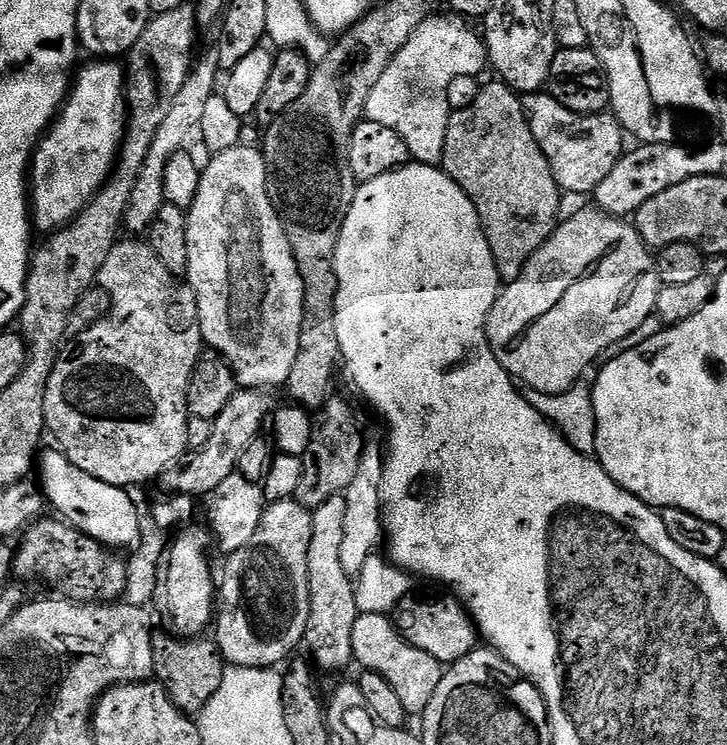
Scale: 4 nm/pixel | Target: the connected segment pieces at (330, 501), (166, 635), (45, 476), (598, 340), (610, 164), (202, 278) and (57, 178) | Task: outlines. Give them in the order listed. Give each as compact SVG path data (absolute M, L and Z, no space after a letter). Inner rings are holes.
M343 494L326 498L322 506L311 509L311 514L310 554L306 554L310 618L306 622L303 643L306 648L308 644L307 655L311 657L319 671L321 668L324 672L340 672L343 668L353 667L352 635L354 622L360 616L356 605L356 585L350 572L348 576L348 568L344 565L346 498Z
M160 630L152 637L154 646L154 673L159 683L164 685L166 694L178 706L178 710L189 714L198 714L218 694L226 661L216 645L215 639L174 638L167 630Z
M45 451L38 460L42 491L47 503L57 508L59 515L71 527L93 536L99 544L113 550L132 548L140 540L140 512L134 501L128 497L129 493L123 488L115 488L106 482L98 482L98 478L90 478L63 451ZM45 455L45 456L44 456ZM44 483L44 484L43 484Z
M589 206L589 208L582 209L581 212L574 213L569 220L561 219L557 223L556 229L552 231L552 237L532 255L530 262L526 262L522 274L518 274L518 278L507 281L501 287L500 295L497 296L486 322L488 341L498 362L502 362L502 366L510 373L512 379L523 385L525 389L548 395L562 394L581 383L583 376L580 375L588 367L591 369L595 365L598 354L602 354L602 350L606 350L606 346L614 346L614 342L622 342L622 338L626 338L626 334L634 334L634 330L638 330L638 326L642 326L642 322L646 322L646 318L654 315L661 287L653 249L642 242L635 223L625 222L621 217L612 216L595 206Z
M544 90L527 93L523 101L530 134L534 134L534 142L538 142L542 154L546 154L550 174L554 174L554 182L561 193L595 193L598 182L602 182L602 178L606 178L606 174L614 170L626 151L626 133L621 128L620 121L611 111L583 116L574 110L566 110L562 102L558 102Z
M241 146L225 148L217 151L213 156L216 157L208 165L206 163L203 165L198 194L188 212L188 274L186 283L192 293L196 295L198 302L198 318L200 319L200 334L203 343L211 351L222 356L225 362L232 367L237 385L240 388L276 390L279 384L280 387L287 385L290 370L294 370L294 358L298 358L300 335L302 334L302 314L304 313L302 274L298 274L298 262L294 262L294 254L290 250L290 238L286 238L284 221L280 219L280 213L276 211L276 206L272 203L272 193L268 187L268 167L264 161L263 151L259 147Z
M108 58L88 62L75 73L70 91L48 131L32 154L30 165L30 219L37 233L51 234L70 223L96 197L116 166L120 141L126 131L126 72Z

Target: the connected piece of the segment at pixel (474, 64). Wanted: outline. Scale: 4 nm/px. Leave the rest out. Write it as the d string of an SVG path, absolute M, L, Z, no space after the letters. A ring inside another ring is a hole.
M433 14L422 21L418 30L410 34L406 46L398 50L398 54L386 66L382 78L378 78L378 86L370 90L370 98L364 107L364 114L370 122L378 122L378 126L387 126L406 142L409 157L418 164L439 165L444 159L446 150L446 130L448 124L444 121L444 108L447 106L447 87L459 75L479 77L483 68L489 67L488 48L484 45L484 37L479 31L471 28L467 19L455 14L440 16Z

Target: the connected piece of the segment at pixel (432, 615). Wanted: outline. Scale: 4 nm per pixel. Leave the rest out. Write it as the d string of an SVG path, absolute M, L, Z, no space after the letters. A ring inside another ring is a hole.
M416 590L402 598L402 602L396 607L394 613L394 623L402 634L402 638L406 638L406 642L410 642L410 646L418 646L418 650L426 650L426 654L433 656L439 664L451 666L462 658L466 658L466 654L470 654L478 647L478 629L472 623L472 617L469 616L457 596L444 590L436 591L440 592L420 593L419 590Z

